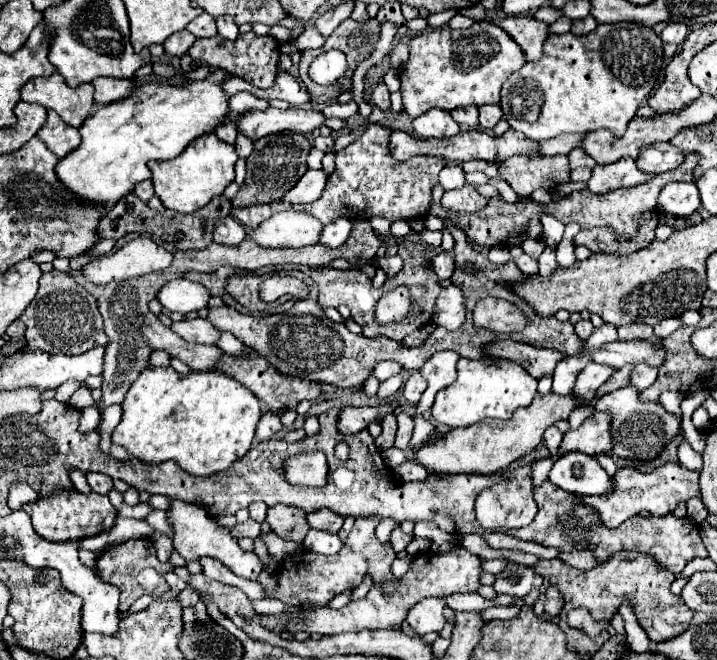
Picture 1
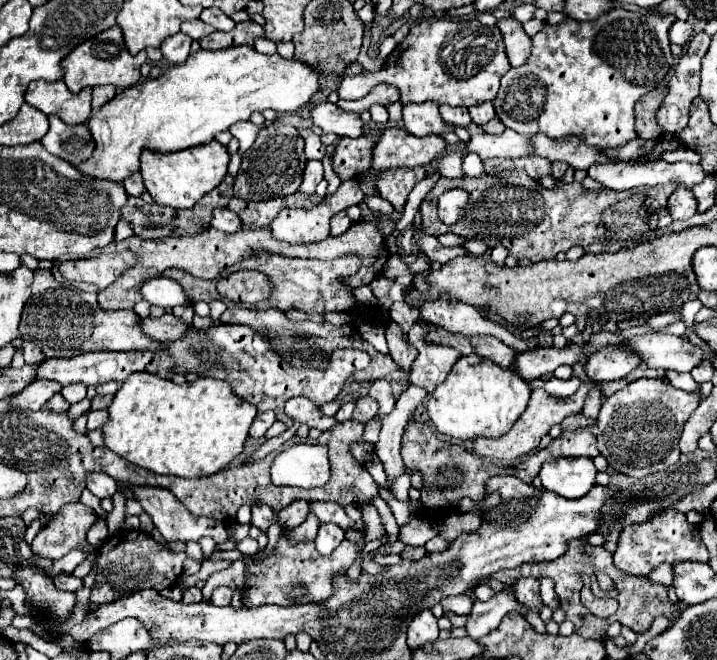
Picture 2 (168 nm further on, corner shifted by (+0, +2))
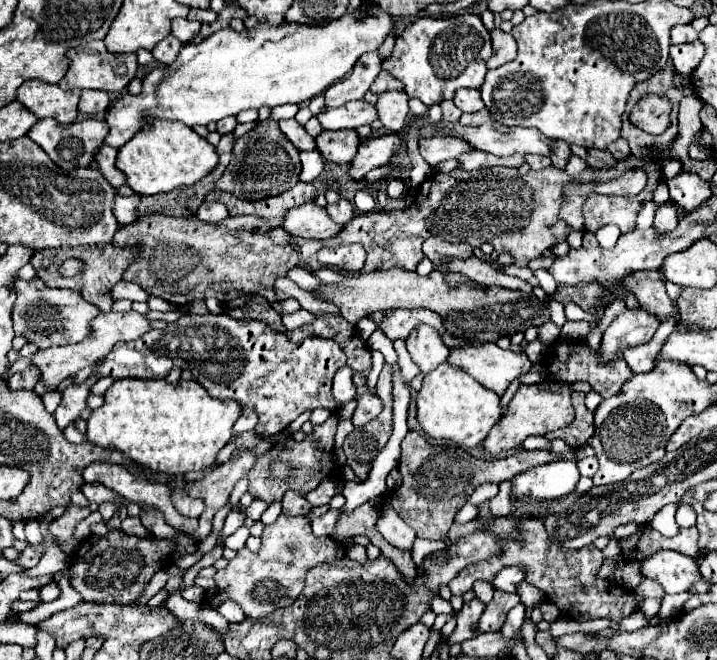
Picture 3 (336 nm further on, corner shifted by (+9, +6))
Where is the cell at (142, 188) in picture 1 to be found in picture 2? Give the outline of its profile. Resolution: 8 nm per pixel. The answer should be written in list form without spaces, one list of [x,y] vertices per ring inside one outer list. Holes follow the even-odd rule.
[[[140,172],[130,174],[128,178],[124,178],[122,186],[126,188],[126,192],[128,192],[130,196],[140,196],[140,194],[144,192],[144,184],[142,184],[142,176],[140,176]]]

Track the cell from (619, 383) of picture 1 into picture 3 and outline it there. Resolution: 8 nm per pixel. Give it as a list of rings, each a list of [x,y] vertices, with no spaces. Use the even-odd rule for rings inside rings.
[[[541,382],[541,384],[521,384],[517,394],[513,396],[513,402],[507,408],[507,414],[499,420],[495,428],[491,428],[489,436],[483,440],[483,450],[487,454],[499,454],[503,450],[513,450],[523,444],[527,436],[543,436],[549,430],[563,428],[573,418],[573,406],[571,406],[571,392],[565,384],[557,382]]]

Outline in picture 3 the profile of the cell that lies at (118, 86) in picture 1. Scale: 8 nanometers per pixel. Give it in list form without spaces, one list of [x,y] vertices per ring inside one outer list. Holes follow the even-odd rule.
[[[83,90],[79,100],[79,112],[83,114],[97,114],[105,112],[109,106],[109,94],[105,90]]]

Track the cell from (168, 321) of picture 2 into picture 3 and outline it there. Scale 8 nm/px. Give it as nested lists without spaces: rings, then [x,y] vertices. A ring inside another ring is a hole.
[[[105,312],[99,314],[93,322],[91,322],[91,338],[85,338],[83,342],[77,344],[69,344],[69,346],[57,346],[57,348],[47,348],[47,350],[37,350],[31,356],[31,362],[35,366],[41,368],[41,382],[47,388],[57,388],[63,380],[67,380],[69,376],[77,374],[79,370],[83,370],[85,366],[93,366],[97,362],[97,358],[103,358],[103,354],[107,354],[107,350],[111,350],[111,346],[115,346],[115,342],[131,342],[139,336],[143,336],[145,332],[151,330],[151,320],[139,312]]]

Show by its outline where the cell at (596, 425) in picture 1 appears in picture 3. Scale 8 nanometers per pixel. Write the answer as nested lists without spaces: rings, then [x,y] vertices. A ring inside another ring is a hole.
[[[411,430],[403,442],[401,442],[401,474],[403,484],[401,488],[393,490],[389,496],[389,504],[395,512],[401,514],[401,518],[413,528],[419,538],[427,540],[443,540],[443,536],[449,532],[455,514],[459,508],[467,502],[467,498],[473,494],[473,490],[485,482],[503,482],[511,480],[513,476],[525,472],[529,466],[539,466],[547,462],[555,462],[559,456],[549,450],[525,450],[521,448],[517,454],[507,456],[503,460],[475,460],[469,452],[465,452],[461,446],[443,446],[443,444],[431,444],[421,434]]]

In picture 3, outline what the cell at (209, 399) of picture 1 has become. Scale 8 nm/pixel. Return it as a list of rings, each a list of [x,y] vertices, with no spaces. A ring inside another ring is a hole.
[[[123,378],[115,380],[105,392],[101,408],[93,410],[87,420],[87,440],[107,450],[119,450],[125,458],[149,468],[151,472],[163,472],[171,476],[183,476],[187,472],[207,470],[215,464],[219,450],[231,440],[233,424],[241,416],[241,406],[233,400],[217,400],[203,390],[195,380],[179,380],[169,384],[165,380],[139,380]]]

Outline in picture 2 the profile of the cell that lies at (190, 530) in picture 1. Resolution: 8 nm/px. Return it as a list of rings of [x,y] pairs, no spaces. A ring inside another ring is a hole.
[[[120,484],[122,488],[130,488],[134,494],[134,500],[140,502],[140,506],[150,514],[154,526],[160,530],[160,534],[168,540],[168,542],[188,542],[194,540],[198,542],[204,536],[214,538],[216,542],[222,542],[222,522],[214,520],[214,518],[204,518],[204,516],[194,516],[190,514],[184,504],[180,504],[180,500],[164,488],[154,488],[154,486],[132,486],[132,484]]]

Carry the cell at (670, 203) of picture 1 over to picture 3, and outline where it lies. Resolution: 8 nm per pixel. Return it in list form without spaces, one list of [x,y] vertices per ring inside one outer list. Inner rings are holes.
[[[667,200],[665,204],[661,204],[655,212],[655,222],[653,226],[657,228],[657,232],[671,232],[679,222],[679,216],[677,216],[677,204],[673,200]]]

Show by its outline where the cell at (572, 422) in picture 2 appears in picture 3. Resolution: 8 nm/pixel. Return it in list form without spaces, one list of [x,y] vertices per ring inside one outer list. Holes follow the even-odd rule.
[[[573,392],[573,406],[575,406],[573,422],[567,424],[565,428],[547,432],[545,434],[547,440],[561,438],[571,448],[581,448],[581,446],[585,446],[589,442],[591,432],[595,430],[595,426],[593,426],[593,412],[589,412],[587,406],[585,406],[585,394],[583,392]]]

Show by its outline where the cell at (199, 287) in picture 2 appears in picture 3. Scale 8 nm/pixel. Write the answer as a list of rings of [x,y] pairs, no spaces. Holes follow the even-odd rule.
[[[153,214],[151,218],[141,218],[129,226],[115,232],[113,242],[117,246],[143,246],[143,258],[133,262],[123,278],[143,286],[149,294],[167,300],[173,306],[189,304],[199,298],[217,298],[227,304],[237,296],[263,296],[269,304],[277,302],[275,280],[285,278],[291,268],[299,264],[299,252],[293,246],[275,246],[267,238],[271,222],[257,216],[229,216],[219,224],[209,224],[199,218],[167,218],[163,214]]]

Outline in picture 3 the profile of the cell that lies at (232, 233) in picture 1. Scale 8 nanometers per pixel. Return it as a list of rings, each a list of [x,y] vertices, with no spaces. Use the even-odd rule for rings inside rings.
[[[203,202],[203,206],[199,206],[199,210],[197,210],[197,218],[203,222],[211,222],[211,224],[217,224],[217,222],[225,220],[227,216],[229,216],[229,212],[221,202]]]

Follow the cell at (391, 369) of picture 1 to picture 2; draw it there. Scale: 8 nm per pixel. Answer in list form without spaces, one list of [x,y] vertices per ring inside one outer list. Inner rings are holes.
[[[376,380],[372,386],[370,386],[370,396],[378,402],[378,416],[384,416],[384,414],[390,414],[394,410],[394,396],[392,396],[392,390],[390,390],[390,384],[386,380]]]

